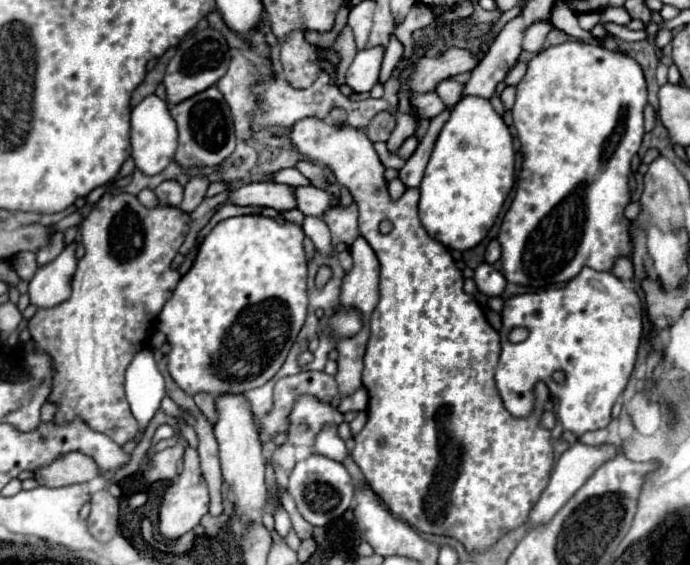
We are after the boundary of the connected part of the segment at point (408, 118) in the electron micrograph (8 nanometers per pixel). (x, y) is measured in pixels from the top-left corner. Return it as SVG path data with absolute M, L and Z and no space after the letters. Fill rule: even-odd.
M411 110L411 114L397 114L397 126L395 130L391 132L391 138L387 140L387 150L391 154L397 154L397 150L401 148L401 144L415 134L415 128L417 128L417 112Z

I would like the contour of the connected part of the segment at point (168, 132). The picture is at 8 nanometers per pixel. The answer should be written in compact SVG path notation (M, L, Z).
M155 94L143 98L131 112L131 156L135 166L143 174L159 174L173 160L177 146L177 126L169 114L167 102L157 98Z

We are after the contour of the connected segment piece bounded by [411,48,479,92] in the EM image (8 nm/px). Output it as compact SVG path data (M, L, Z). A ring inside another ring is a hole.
M449 48L437 58L421 56L411 74L411 92L431 92L437 82L461 72L473 72L477 64L479 58L465 48Z

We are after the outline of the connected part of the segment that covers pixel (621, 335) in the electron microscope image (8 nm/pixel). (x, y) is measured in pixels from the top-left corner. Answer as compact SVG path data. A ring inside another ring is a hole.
M583 268L575 278L557 288L547 288L541 292L525 292L511 296L501 310L503 326L501 334L501 356L495 368L495 384L503 400L505 410L515 418L527 418L533 412L535 404L535 384L545 382L551 394L559 400L557 418L565 430L573 432L577 438L589 430L605 428L611 422L611 408L617 396L625 390L629 374L633 372L637 348L643 336L643 306L635 290L625 288L619 278L611 272L597 272L593 268ZM523 326L529 330L527 340L511 344L507 334ZM563 370L565 382L553 382L553 372Z

